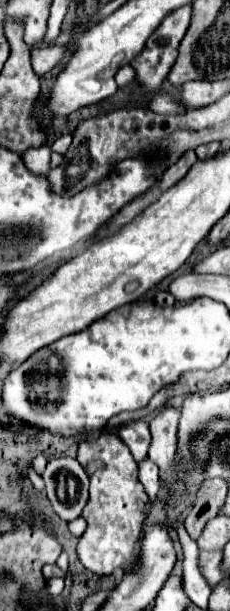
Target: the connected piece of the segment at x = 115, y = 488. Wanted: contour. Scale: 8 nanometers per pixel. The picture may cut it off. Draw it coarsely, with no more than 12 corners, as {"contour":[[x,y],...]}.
{"contour":[[111,432],[81,442],[91,478],[79,560],[133,564],[147,512],[137,462]]}

